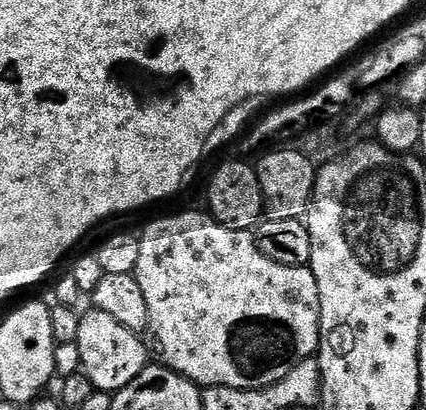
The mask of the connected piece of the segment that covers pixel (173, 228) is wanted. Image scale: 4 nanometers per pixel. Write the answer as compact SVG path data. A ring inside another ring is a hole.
M179 212L176 216L163 216L155 220L139 236L141 255L137 257L137 266L133 275L145 294L145 302L149 305L149 322L145 333L145 343L150 355L155 356L162 367L181 374L204 388L236 388L237 390L257 390L265 386L273 386L293 370L301 362L312 359L319 351L319 295L317 294L317 278L313 278L310 267L285 266L281 262L273 262L266 256L254 235L250 231L242 232L226 228L216 222L215 217L203 212Z

